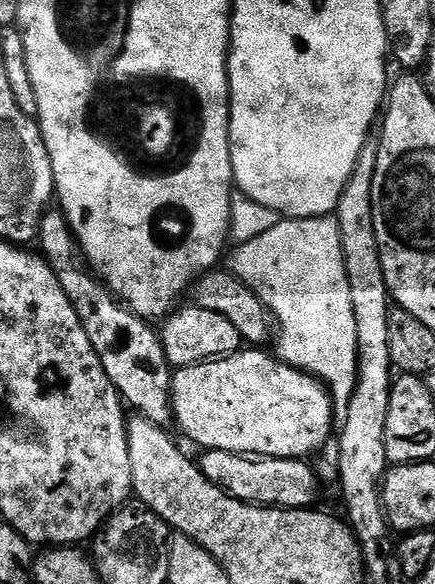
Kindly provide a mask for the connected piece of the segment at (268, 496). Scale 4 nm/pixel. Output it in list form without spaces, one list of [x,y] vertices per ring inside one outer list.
[[[204,451],[198,459],[201,473],[230,497],[262,507],[308,509],[316,499],[316,475],[299,459],[265,459],[225,451]]]

